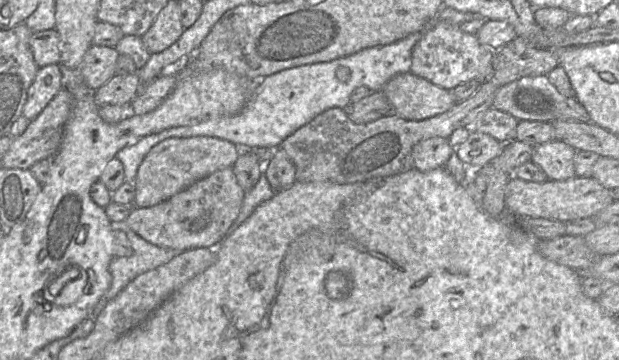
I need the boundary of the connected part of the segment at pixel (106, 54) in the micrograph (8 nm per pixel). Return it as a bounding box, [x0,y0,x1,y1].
[79,46,118,90]

